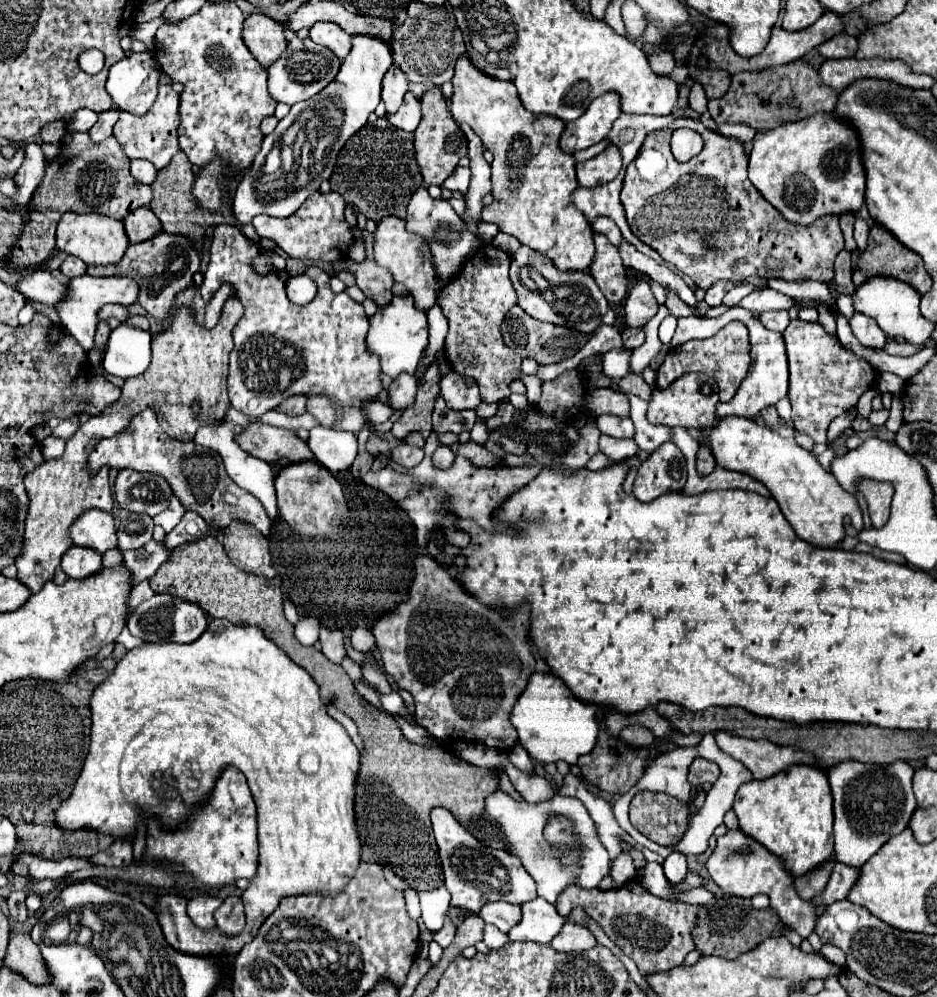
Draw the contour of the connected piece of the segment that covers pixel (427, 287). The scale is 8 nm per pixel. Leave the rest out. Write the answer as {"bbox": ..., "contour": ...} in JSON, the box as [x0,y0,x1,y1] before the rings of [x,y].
{"bbox":[373,217,437,313],"contour":[[[383,217],[377,223],[375,243],[373,243],[373,257],[375,257],[375,261],[379,265],[387,267],[393,273],[395,281],[403,283],[409,289],[417,309],[423,309],[423,313],[427,313],[435,305],[435,299],[437,299],[437,293],[435,293],[435,267],[433,267],[433,263],[429,259],[431,255],[427,253],[425,241],[405,229],[403,219]]]}

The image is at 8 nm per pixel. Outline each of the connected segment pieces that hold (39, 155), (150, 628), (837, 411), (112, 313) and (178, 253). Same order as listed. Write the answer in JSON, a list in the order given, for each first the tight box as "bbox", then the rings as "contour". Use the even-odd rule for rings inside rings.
[{"bbox":[13,143,47,205],"contour":[[[39,143],[25,145],[25,151],[27,151],[25,161],[13,179],[13,183],[17,187],[13,201],[17,205],[27,205],[31,201],[31,195],[33,195],[35,187],[41,183],[41,177],[45,175],[45,165],[47,165],[47,159],[45,159]]]},{"bbox":[127,595,207,643],"contour":[[[153,595],[151,599],[143,601],[137,609],[131,611],[127,619],[127,627],[131,635],[143,641],[175,641],[175,643],[193,643],[203,635],[207,629],[207,615],[205,611],[189,601],[181,601],[173,595]]]},{"bbox":[783,319,877,443],"contour":[[[793,319],[789,323],[789,327],[783,331],[783,337],[785,337],[785,345],[787,345],[787,357],[789,357],[789,393],[787,393],[787,397],[789,397],[791,407],[793,407],[793,413],[791,413],[793,425],[801,433],[809,435],[815,443],[827,443],[829,423],[835,417],[839,417],[841,413],[855,409],[859,397],[869,387],[873,387],[877,373],[865,359],[859,359],[851,351],[847,351],[839,343],[839,339],[829,337],[819,323],[805,323],[801,319]]]},{"bbox":[97,305,127,321],"contour":[[[105,305],[101,309],[101,313],[97,313],[101,319],[109,319],[109,317],[115,317],[119,321],[125,321],[127,319],[127,307],[123,305]]]},{"bbox":[87,233,199,323],"contour":[[[159,233],[149,241],[129,245],[125,251],[125,257],[117,265],[107,265],[107,267],[87,265],[87,275],[93,275],[93,277],[109,277],[117,273],[125,277],[137,277],[141,281],[139,305],[149,315],[153,315],[159,323],[163,323],[163,319],[169,317],[175,295],[191,285],[191,279],[197,271],[199,271],[199,253],[187,245],[185,237],[169,235],[169,233]]]}]

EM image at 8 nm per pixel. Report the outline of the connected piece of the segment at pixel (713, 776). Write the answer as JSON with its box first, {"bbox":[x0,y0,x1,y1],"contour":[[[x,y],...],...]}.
{"bbox":[689,759,719,787],"contour":[[[695,759],[695,763],[691,765],[691,771],[689,771],[689,783],[691,783],[693,787],[703,785],[707,779],[709,779],[709,785],[711,785],[713,781],[717,781],[717,777],[719,777],[719,769],[717,769],[717,765],[711,763],[711,761]]]}

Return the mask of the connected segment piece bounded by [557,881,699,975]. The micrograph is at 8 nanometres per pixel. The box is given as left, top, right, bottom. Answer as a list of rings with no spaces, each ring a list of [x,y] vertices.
[[[637,881],[611,891],[599,891],[599,889],[587,891],[579,887],[569,887],[565,893],[561,893],[561,899],[557,899],[557,911],[559,915],[567,918],[576,907],[585,909],[587,915],[593,917],[603,927],[607,937],[627,957],[635,961],[635,965],[643,975],[679,967],[687,957],[687,953],[693,949],[691,929],[695,925],[699,905],[663,901],[659,897],[645,893],[645,889]]]

